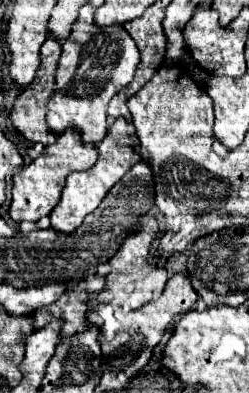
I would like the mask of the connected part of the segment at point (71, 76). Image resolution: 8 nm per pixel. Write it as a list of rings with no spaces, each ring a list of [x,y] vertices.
[[[79,20],[73,22],[69,38],[61,44],[61,58],[55,74],[55,90],[47,104],[47,128],[55,134],[61,134],[67,126],[75,126],[79,128],[83,142],[91,142],[91,144],[101,142],[107,134],[107,104],[123,86],[131,82],[137,64],[139,64],[139,50],[135,42],[131,42],[131,36],[123,30],[123,26],[99,28],[95,24],[87,24]]]

